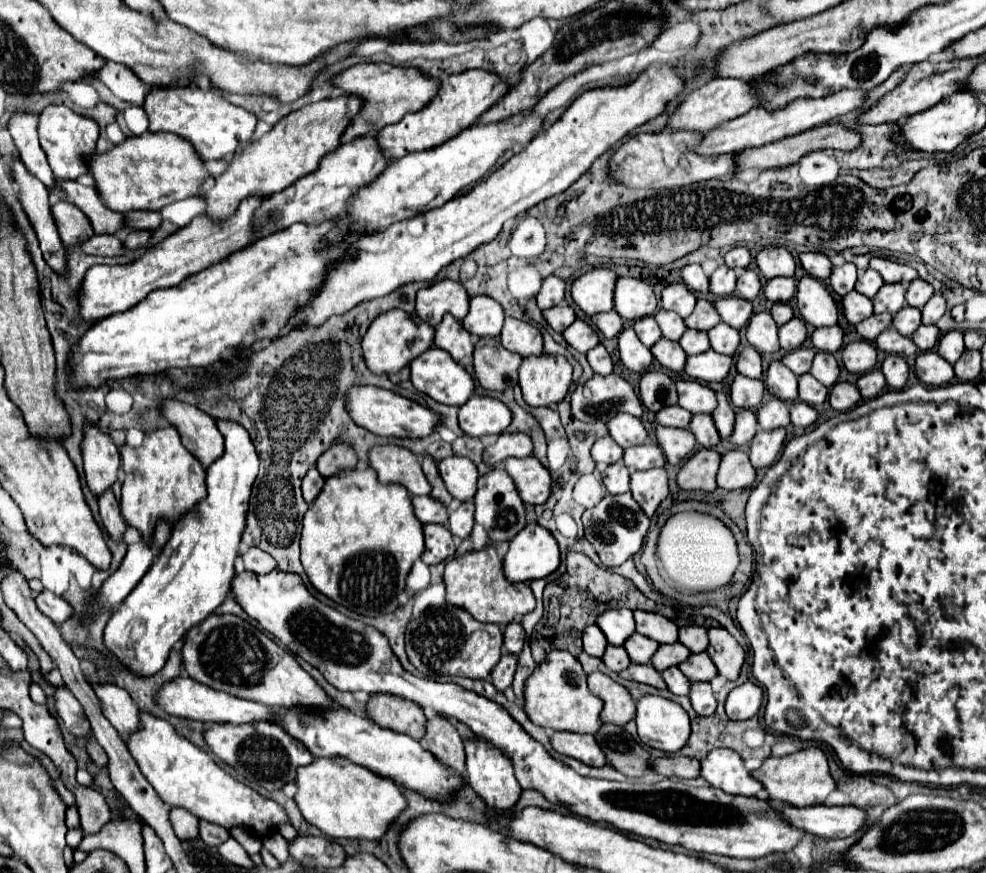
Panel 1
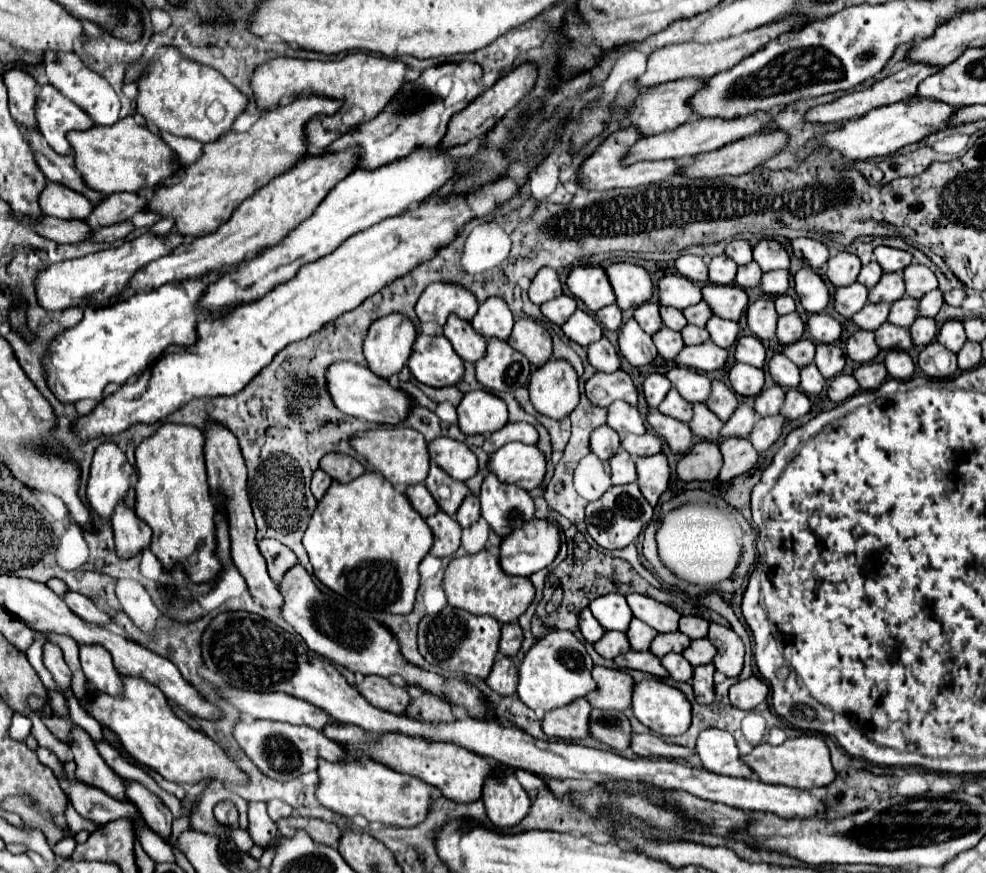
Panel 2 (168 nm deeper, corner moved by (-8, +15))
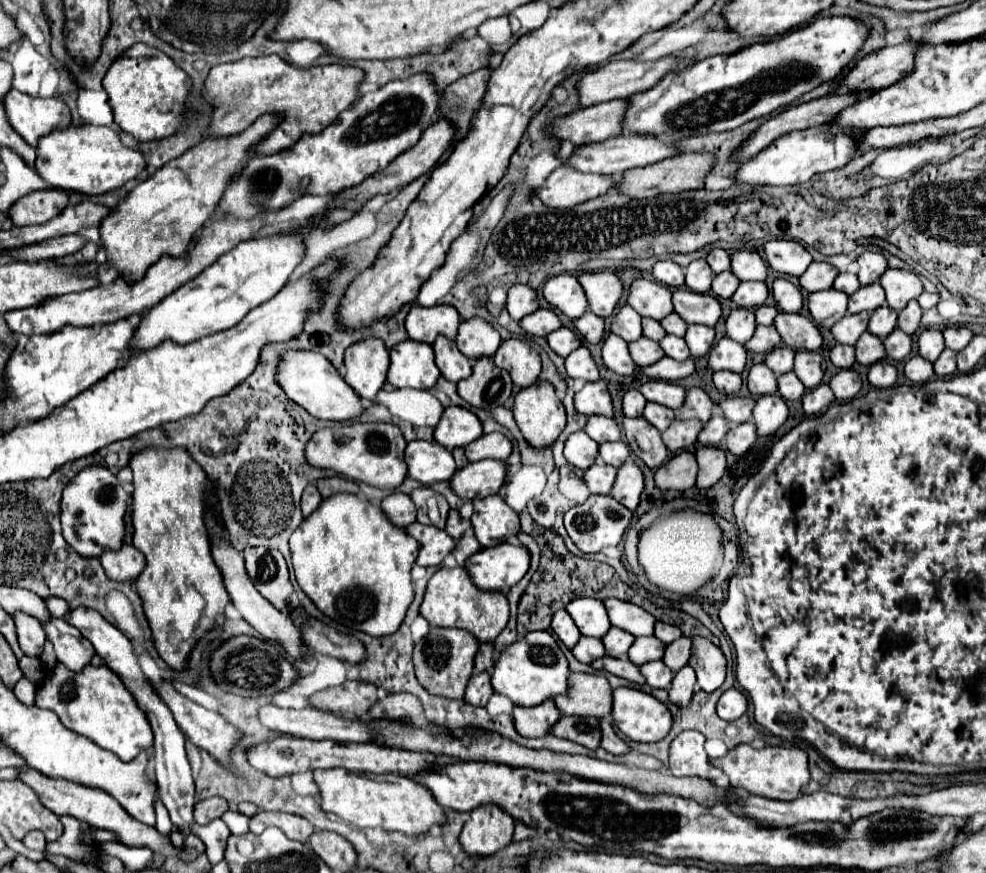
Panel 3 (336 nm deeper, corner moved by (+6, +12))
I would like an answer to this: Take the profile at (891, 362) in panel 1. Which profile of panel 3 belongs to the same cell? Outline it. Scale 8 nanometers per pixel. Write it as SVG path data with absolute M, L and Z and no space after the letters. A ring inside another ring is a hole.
M879 361L879 363L871 365L867 379L869 379L871 387L887 389L887 387L895 385L895 381L897 381L897 369L891 363L887 363L887 361Z

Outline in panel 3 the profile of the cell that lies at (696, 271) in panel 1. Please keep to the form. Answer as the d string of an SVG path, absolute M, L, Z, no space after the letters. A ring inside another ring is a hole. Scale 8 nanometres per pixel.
M663 259L663 261L657 261L655 267L653 267L653 277L667 285L667 287L683 287L685 285L685 271L681 265L677 265L675 261L671 259Z

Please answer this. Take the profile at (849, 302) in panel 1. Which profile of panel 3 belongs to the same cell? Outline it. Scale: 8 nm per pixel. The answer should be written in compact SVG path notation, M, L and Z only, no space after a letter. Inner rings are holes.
M825 289L809 295L809 313L817 325L833 327L847 313L847 295L843 291Z

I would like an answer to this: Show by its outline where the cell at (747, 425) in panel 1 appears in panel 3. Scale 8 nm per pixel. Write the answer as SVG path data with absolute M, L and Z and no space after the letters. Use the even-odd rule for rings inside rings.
M713 415L701 435L699 435L699 445L713 445L713 447L723 447L725 439L727 439L727 431L729 431L729 421L723 415Z

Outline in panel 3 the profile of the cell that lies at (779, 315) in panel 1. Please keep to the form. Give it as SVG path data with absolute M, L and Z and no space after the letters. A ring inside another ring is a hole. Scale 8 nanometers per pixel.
M761 305L755 309L755 317L759 325L773 325L777 313L779 313L777 307L769 307L769 305Z

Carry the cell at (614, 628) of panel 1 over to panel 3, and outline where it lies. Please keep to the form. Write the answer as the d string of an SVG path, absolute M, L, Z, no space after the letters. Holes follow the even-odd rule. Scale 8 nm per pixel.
M587 597L573 599L567 605L567 613L573 617L581 635L601 639L611 629L611 621L601 599L587 599Z

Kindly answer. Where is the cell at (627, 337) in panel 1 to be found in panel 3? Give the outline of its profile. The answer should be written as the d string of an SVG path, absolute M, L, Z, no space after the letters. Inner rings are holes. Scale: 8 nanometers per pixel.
M613 333L603 343L603 361L611 371L619 375L631 375L635 371L635 361L627 345L629 343L625 339L619 339L619 335Z

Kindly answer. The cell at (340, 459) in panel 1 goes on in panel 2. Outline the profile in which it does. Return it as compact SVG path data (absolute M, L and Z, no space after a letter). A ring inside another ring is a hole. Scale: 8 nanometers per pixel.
M327 454L321 460L321 470L341 484L351 482L365 472L365 468L355 458L345 456L345 454Z

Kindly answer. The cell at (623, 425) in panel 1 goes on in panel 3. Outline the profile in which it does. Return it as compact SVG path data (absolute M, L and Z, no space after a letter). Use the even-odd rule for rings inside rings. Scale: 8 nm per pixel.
M591 415L585 425L585 433L591 439L595 439L597 443L617 441L621 437L621 429L619 429L617 421L613 417L605 417L605 415Z

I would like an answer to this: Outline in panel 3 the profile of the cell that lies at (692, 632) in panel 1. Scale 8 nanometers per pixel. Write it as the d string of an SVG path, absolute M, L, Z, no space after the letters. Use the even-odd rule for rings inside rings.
M657 621L657 623L655 623L655 637L669 645L669 643L673 643L675 639L683 637L683 633L681 633L681 629L677 629L677 627L673 627L673 625L667 625L667 623Z

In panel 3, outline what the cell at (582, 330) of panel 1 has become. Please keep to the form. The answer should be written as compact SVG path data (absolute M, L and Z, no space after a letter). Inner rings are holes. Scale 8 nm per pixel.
M559 327L557 331L549 333L547 341L549 341L549 347L561 357L567 357L573 349L583 345L581 339L577 337L577 333L573 329L569 329L569 327Z

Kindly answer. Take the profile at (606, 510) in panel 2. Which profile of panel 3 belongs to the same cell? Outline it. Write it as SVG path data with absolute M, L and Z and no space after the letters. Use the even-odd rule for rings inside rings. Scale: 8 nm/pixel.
M591 495L585 503L571 507L565 513L565 529L569 533L569 537L573 539L573 543L583 551L583 553L597 553L603 547L609 545L617 545L625 533L625 529L629 527L633 519L633 513L621 505L615 497L611 495Z

